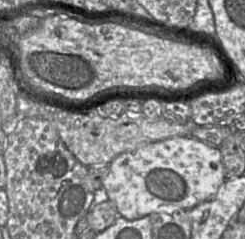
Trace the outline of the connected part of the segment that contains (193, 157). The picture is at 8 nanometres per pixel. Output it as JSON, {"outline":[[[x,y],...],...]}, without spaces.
{"outline":[[[178,136],[118,155],[108,165],[103,188],[120,216],[136,220],[157,212],[190,211],[212,199],[225,180],[220,148],[192,136]]]}

